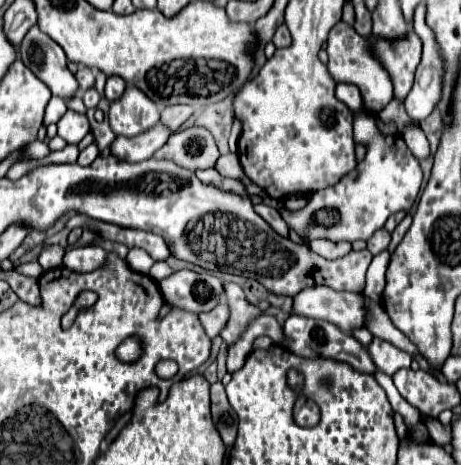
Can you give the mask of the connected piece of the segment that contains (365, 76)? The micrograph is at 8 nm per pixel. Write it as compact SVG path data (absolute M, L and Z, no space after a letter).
M339 21L327 39L327 55L329 55L329 71L333 75L333 79L337 83L353 83L361 89L363 101L365 101L365 109L369 113L379 113L393 97L391 97L391 79L387 77L387 73L383 73L383 67L379 65L379 61L375 61L375 57L371 57L371 53L367 53L367 41L363 41L361 35L357 35L357 31L353 27L349 27L347 23Z

